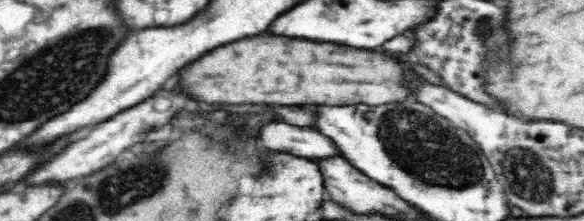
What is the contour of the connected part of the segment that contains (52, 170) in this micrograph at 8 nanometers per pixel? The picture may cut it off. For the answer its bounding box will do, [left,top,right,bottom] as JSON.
[22,90,186,186]

